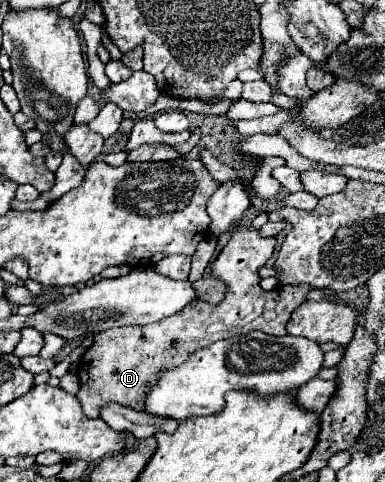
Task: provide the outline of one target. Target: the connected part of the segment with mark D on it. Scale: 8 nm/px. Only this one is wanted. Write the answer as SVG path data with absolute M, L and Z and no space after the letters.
M239 225L233 231L231 241L211 263L211 275L227 285L227 295L221 303L211 305L207 301L191 301L187 309L145 327L119 327L93 333L93 345L83 355L77 371L81 379L77 399L83 405L83 413L95 419L101 413L101 405L111 401L141 411L147 393L153 389L155 381L159 381L159 373L179 367L191 353L219 339L245 335L255 329L269 335L285 335L289 315L307 299L311 285L282 286L282 299L279 299L279 291L263 291L259 287L259 269L271 259L273 249L273 237L261 237L257 229Z

